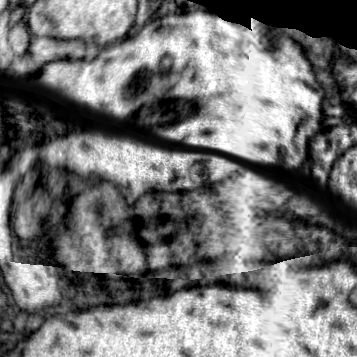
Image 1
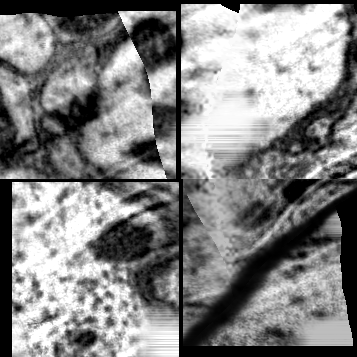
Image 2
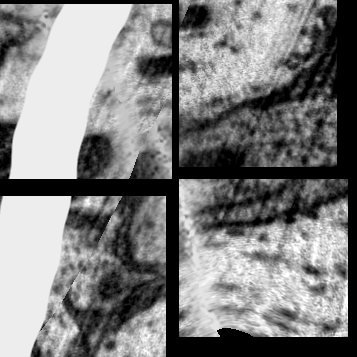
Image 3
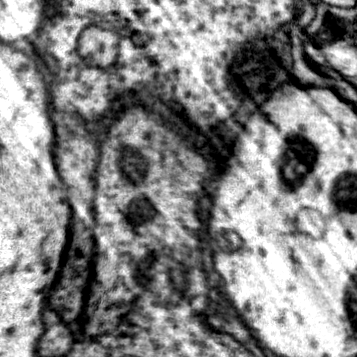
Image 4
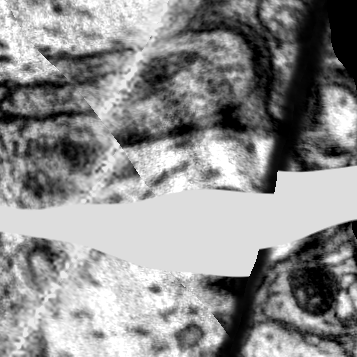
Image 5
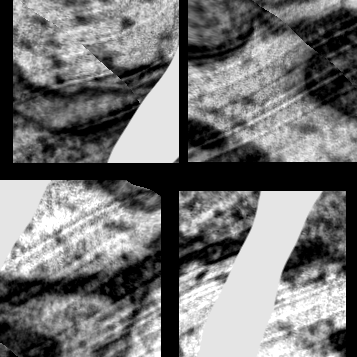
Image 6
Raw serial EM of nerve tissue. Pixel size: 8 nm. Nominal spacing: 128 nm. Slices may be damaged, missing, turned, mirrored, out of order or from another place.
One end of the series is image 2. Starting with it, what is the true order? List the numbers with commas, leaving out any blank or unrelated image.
2, 4, 5, 3, 1, 6

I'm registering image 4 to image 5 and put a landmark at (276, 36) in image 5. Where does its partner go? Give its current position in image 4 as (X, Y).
(118, 59)

